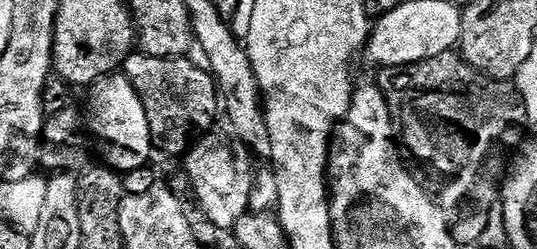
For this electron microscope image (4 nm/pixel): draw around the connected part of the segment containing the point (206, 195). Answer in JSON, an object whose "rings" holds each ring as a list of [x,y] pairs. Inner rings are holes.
{"rings":[[[205,132],[193,140],[183,158],[184,169],[188,172],[192,193],[196,196],[205,219],[220,229],[231,230],[238,219],[249,212],[251,205],[248,204],[252,201],[252,177],[248,173],[243,173],[239,163],[236,162],[236,153],[232,150],[233,138],[227,132],[226,134],[216,132]]]}

